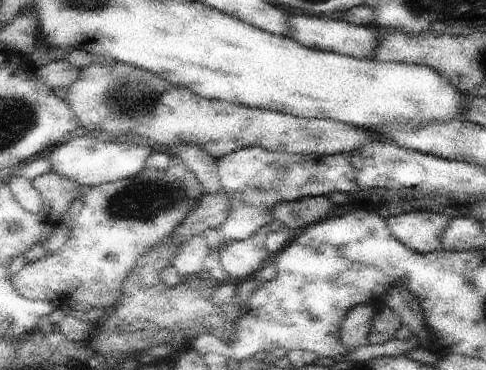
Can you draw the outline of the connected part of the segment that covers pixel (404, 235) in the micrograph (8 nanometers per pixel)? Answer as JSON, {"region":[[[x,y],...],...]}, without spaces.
{"region":[[[410,211],[387,219],[392,235],[412,251],[429,254],[443,249],[442,238],[452,218],[432,211]]]}

